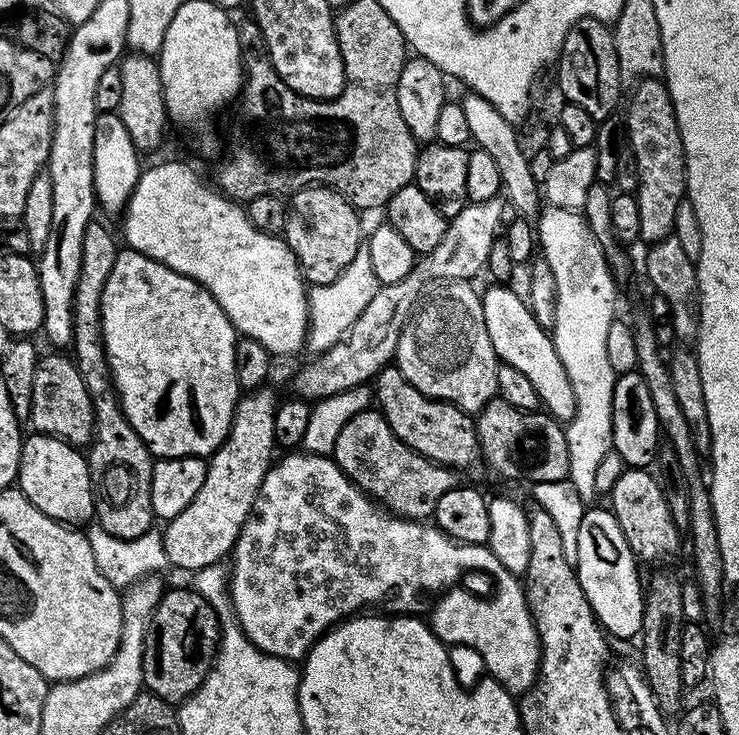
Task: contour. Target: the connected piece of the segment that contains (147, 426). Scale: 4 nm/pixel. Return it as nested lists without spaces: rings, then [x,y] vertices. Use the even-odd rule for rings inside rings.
[[[120,250],[116,253],[114,270],[110,270],[110,278],[102,290],[102,306],[100,307],[100,321],[104,331],[104,349],[108,359],[108,370],[116,385],[116,395],[120,398],[120,408],[126,414],[130,426],[146,442],[146,446],[152,451],[153,457],[169,460],[170,458],[182,458],[183,456],[211,457],[212,454],[223,446],[231,430],[232,421],[235,418],[236,406],[241,400],[242,389],[236,377],[236,342],[238,333],[236,327],[226,318],[222,306],[218,306],[216,299],[197,280],[191,280],[188,276],[178,274],[170,270],[162,262],[150,258],[141,252]]]

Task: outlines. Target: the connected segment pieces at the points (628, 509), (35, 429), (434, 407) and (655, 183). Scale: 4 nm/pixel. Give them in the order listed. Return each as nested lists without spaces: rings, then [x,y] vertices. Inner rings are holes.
[[[626,468],[611,490],[614,501],[612,511],[616,521],[622,526],[633,555],[641,561],[660,560],[676,553],[682,536],[669,512],[668,500],[664,496],[661,481],[650,473],[652,472],[646,468]]]
[[[67,355],[48,356],[34,370],[34,391],[30,398],[30,418],[27,423],[33,433],[53,436],[73,446],[91,445],[96,434],[96,411],[82,374]]]
[[[386,367],[374,377],[374,400],[390,430],[398,434],[400,443],[410,446],[410,450],[418,450],[426,459],[453,470],[468,468],[476,459],[481,459],[476,420],[458,406],[430,398],[422,394],[422,390],[414,390],[396,367]]]
[[[660,78],[641,79],[631,92],[628,120],[626,116],[626,142],[633,148],[637,160],[638,182],[634,195],[638,202],[640,240],[651,246],[673,235],[676,211],[686,199],[684,147],[667,83]]]

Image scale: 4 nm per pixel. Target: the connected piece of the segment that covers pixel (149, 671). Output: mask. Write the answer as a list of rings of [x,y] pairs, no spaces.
[[[195,587],[171,588],[165,591],[164,596],[156,603],[152,611],[151,627],[156,627],[156,637],[150,640],[150,659],[144,666],[144,684],[168,706],[176,706],[193,696],[200,688],[200,683],[214,666],[216,650],[220,646],[220,624],[210,605],[198,594]]]

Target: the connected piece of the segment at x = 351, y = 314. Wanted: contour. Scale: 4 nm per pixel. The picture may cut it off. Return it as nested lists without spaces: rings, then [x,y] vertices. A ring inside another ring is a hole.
[[[366,254],[356,256],[355,262],[344,271],[334,283],[315,285],[309,289],[308,295],[308,339],[307,347],[312,348],[313,353],[323,354],[324,351],[332,345],[336,345],[338,341],[348,332],[350,326],[354,324],[366,310],[366,306],[370,304],[380,289],[380,283],[376,275],[372,272],[372,267],[369,258]]]

